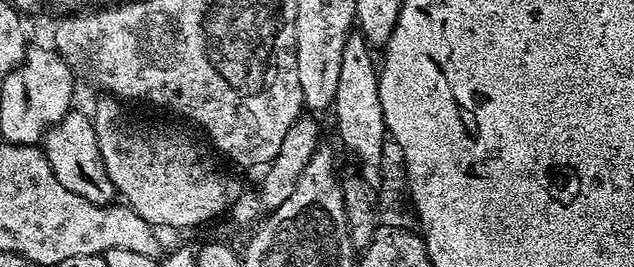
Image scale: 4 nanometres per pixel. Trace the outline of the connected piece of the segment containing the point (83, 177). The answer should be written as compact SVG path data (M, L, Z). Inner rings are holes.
M70 110L53 128L48 129L42 141L44 157L54 170L54 178L66 186L78 198L86 198L86 202L109 205L117 199L118 193L110 182L110 174L106 174L106 166L102 162L102 154L98 150L96 128L92 125L91 115Z

